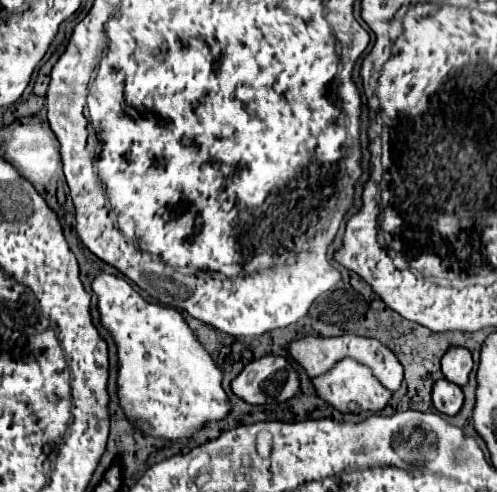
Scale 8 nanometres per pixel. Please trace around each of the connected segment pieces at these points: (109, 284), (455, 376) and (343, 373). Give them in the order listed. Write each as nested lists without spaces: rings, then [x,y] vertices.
[[[107,273],[97,275],[97,279],[93,281],[93,291],[99,297],[97,305],[99,305],[101,321],[111,331],[119,347],[119,381],[117,383],[119,383],[121,407],[125,415],[133,419],[141,431],[155,437],[181,441],[197,433],[207,421],[223,419],[229,413],[231,403],[221,387],[223,371],[213,363],[211,355],[195,339],[193,331],[183,321],[179,311],[145,301],[125,279],[117,275],[107,275]]]
[[[449,347],[447,353],[441,359],[441,369],[445,379],[457,383],[459,387],[463,387],[469,379],[469,373],[473,369],[473,359],[469,349],[465,347]]]
[[[341,359],[337,361],[337,365],[333,365],[333,369],[329,369],[329,373],[323,373],[321,377],[313,377],[311,379],[317,397],[325,399],[325,403],[329,403],[333,409],[341,411],[341,413],[361,413],[361,411],[383,411],[391,399],[389,389],[385,389],[381,383],[377,383],[377,377],[373,377],[371,369],[367,365],[361,365],[353,359]]]

